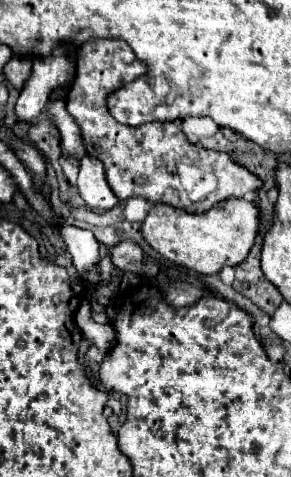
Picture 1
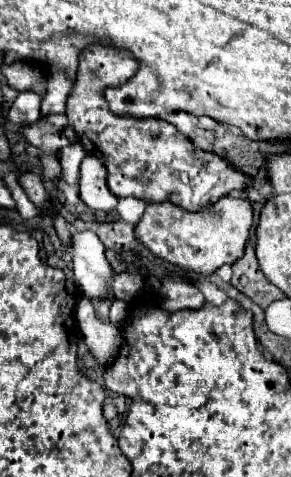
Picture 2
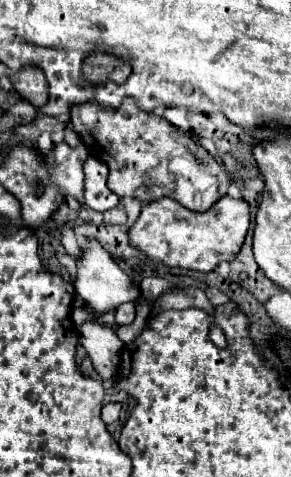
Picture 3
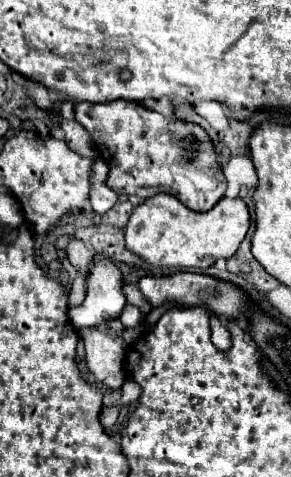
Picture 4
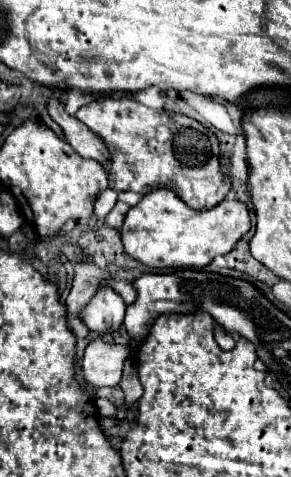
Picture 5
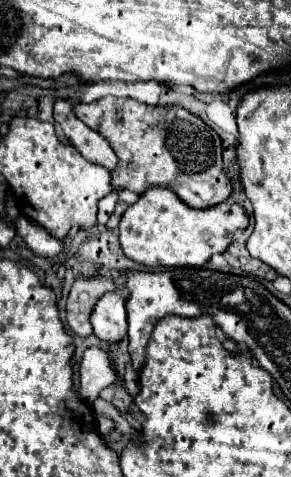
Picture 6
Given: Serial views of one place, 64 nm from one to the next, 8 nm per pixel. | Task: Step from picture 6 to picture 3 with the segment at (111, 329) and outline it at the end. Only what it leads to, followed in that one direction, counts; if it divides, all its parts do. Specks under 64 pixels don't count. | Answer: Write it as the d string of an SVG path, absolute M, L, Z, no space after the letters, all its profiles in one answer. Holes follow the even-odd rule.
M88 238L86 246L82 248L82 254L76 262L78 276L76 276L76 292L78 296L84 300L84 308L74 308L72 310L72 320L76 322L76 326L80 326L88 316L100 316L106 310L114 310L116 306L124 304L124 302L136 302L136 298L140 296L140 290L134 286L132 278L120 270L120 266L108 256L108 252L104 252L104 248L100 248L100 244L96 244L96 240Z

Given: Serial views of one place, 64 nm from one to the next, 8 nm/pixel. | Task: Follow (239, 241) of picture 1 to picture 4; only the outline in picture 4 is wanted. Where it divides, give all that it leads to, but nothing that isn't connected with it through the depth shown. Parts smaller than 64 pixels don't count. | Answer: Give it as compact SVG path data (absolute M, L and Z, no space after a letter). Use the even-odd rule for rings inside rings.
M156 194L134 208L126 224L128 250L142 256L156 266L176 268L208 268L218 258L230 258L236 254L240 242L250 228L250 212L240 198L222 198L208 212L194 212L170 194Z

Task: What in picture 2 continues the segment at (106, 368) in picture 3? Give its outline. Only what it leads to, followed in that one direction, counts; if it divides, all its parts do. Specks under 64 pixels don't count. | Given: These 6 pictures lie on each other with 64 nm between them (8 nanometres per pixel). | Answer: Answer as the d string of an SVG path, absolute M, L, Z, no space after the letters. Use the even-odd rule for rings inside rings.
M82 298L76 308L76 320L84 334L84 342L88 344L88 350L94 354L94 358L100 362L100 366L110 364L122 344L120 328L112 322L102 322L94 314L94 306L88 298Z

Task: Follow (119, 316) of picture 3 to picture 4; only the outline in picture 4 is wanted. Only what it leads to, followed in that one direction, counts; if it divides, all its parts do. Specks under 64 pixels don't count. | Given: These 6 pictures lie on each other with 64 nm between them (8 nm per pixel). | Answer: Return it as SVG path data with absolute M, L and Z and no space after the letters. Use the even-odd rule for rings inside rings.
M126 306L124 312L120 314L120 322L122 322L126 328L130 328L130 326L138 326L138 324L142 322L142 314L140 314L140 310L138 310L137 307Z

